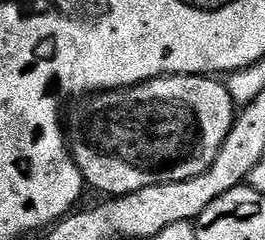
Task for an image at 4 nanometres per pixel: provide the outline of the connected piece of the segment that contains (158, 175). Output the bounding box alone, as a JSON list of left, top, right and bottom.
[69,75,237,197]

